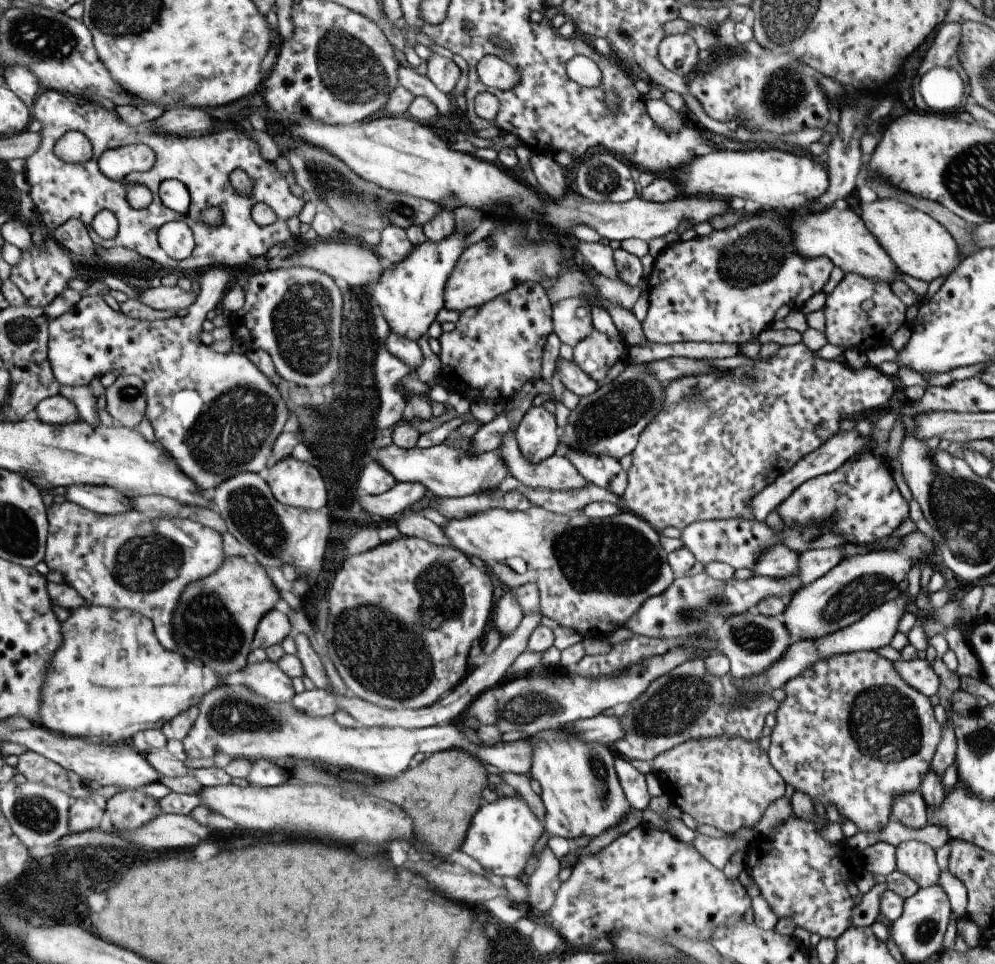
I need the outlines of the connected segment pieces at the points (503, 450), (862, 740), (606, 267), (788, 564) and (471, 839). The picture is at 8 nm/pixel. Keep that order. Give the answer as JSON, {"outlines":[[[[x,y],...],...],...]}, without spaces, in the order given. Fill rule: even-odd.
{"outlines":[[[[512,428],[508,429],[497,450],[509,474],[526,486],[544,488],[552,492],[570,492],[590,486],[590,482],[585,480],[574,464],[568,458],[564,458],[563,454],[554,453],[540,464],[532,464],[532,461],[522,454]]],[[[873,651],[848,652],[848,654],[830,656],[828,660],[818,660],[816,664],[812,664],[812,668],[800,672],[800,676],[790,678],[783,688],[786,696],[783,702],[778,704],[778,710],[775,712],[776,725],[772,729],[771,744],[767,753],[772,766],[782,776],[785,786],[791,785],[794,792],[802,792],[804,796],[810,796],[814,804],[820,802],[825,807],[829,804],[835,805],[840,814],[840,819],[854,822],[858,826],[859,831],[878,833],[893,820],[892,804],[900,796],[904,796],[906,792],[918,792],[920,790],[922,780],[928,774],[931,760],[934,758],[938,744],[942,740],[943,726],[936,721],[930,700],[924,694],[920,694],[919,690],[908,686],[902,680],[902,676],[896,672],[892,661],[883,658],[880,654],[876,654]]],[[[580,241],[574,247],[577,256],[582,260],[588,260],[588,264],[602,274],[608,280],[620,280],[618,268],[614,264],[614,251],[610,245],[605,246],[602,243],[590,243]]],[[[776,544],[760,554],[754,564],[754,572],[768,578],[792,577],[798,572],[798,556],[784,544]]],[[[516,793],[512,798],[502,798],[496,802],[484,803],[472,817],[460,850],[478,860],[489,874],[497,879],[506,876],[521,878],[524,866],[535,849],[535,844],[543,835],[544,823],[532,812],[526,800]]]]}

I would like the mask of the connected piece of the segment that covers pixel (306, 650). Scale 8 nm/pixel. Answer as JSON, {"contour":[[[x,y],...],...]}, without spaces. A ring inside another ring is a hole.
{"contour":[[[296,632],[294,636],[296,642],[297,657],[300,659],[304,669],[304,675],[313,682],[313,685],[318,689],[326,689],[332,687],[329,674],[324,669],[320,657],[310,644],[310,638],[302,632]]]}

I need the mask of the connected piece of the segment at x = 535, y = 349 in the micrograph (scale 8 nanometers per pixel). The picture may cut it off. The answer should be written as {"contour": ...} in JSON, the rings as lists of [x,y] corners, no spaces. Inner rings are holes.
{"contour":[[[522,282],[486,304],[467,308],[454,330],[441,334],[440,376],[470,400],[508,400],[526,382],[542,379],[543,348],[552,331],[552,304],[544,287],[538,282]]]}

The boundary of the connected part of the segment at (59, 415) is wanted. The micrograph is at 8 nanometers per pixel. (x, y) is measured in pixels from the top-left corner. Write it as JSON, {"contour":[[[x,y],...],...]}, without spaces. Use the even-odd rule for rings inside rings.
{"contour":[[[60,394],[45,398],[35,409],[40,421],[54,426],[82,420],[74,402]]]}

